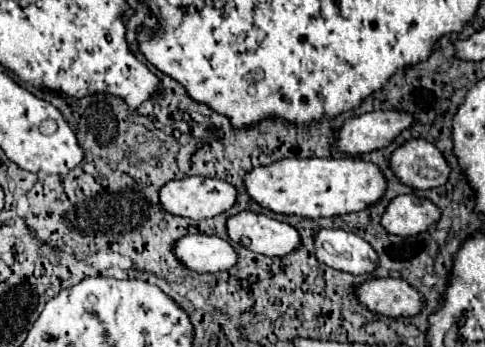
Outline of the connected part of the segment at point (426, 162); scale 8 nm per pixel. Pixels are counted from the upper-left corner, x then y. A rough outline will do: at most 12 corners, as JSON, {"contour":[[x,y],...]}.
{"contour":[[408,141],[390,157],[396,177],[434,189],[452,167],[428,141]]}

